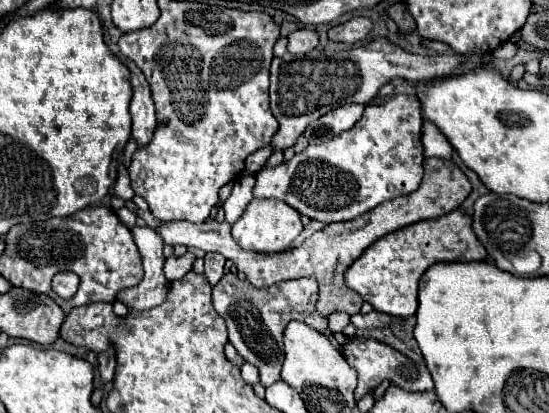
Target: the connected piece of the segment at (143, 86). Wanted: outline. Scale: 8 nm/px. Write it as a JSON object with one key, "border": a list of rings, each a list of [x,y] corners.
{"border":[[[125,62],[131,70],[131,86],[133,86],[133,100],[131,100],[131,116],[133,116],[133,138],[139,146],[145,146],[153,138],[155,130],[155,106],[151,98],[149,84],[141,70],[133,66],[133,62]]]}

